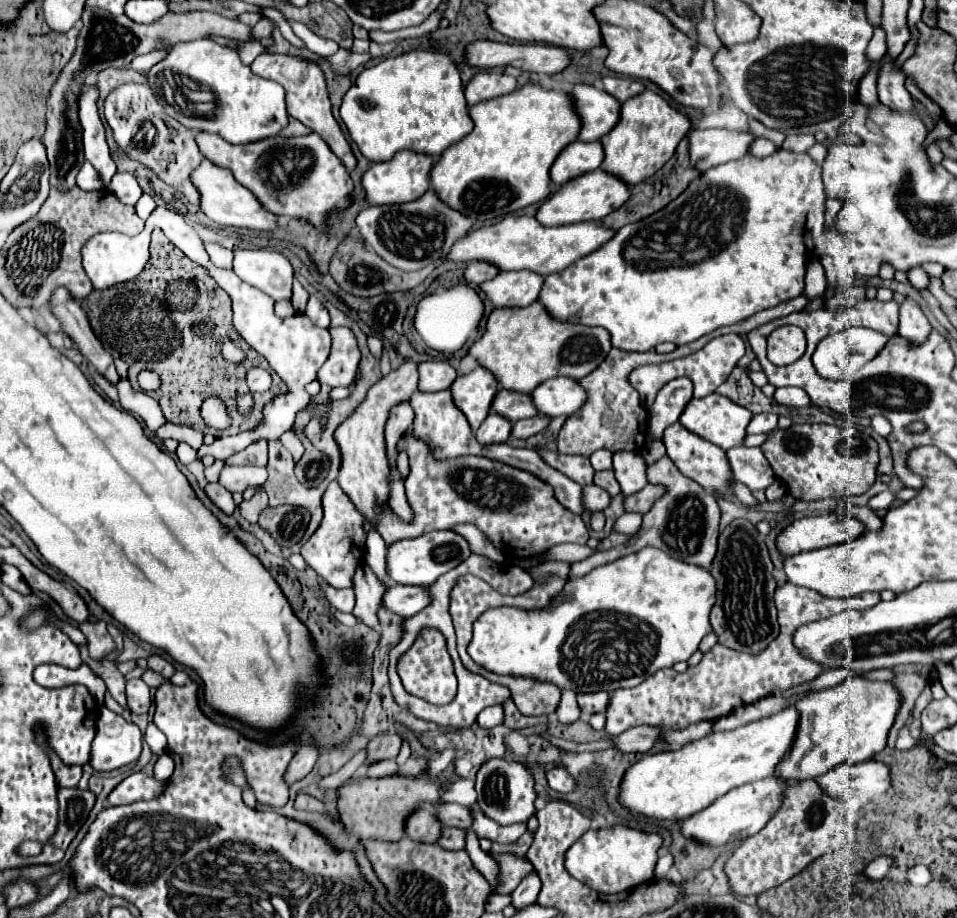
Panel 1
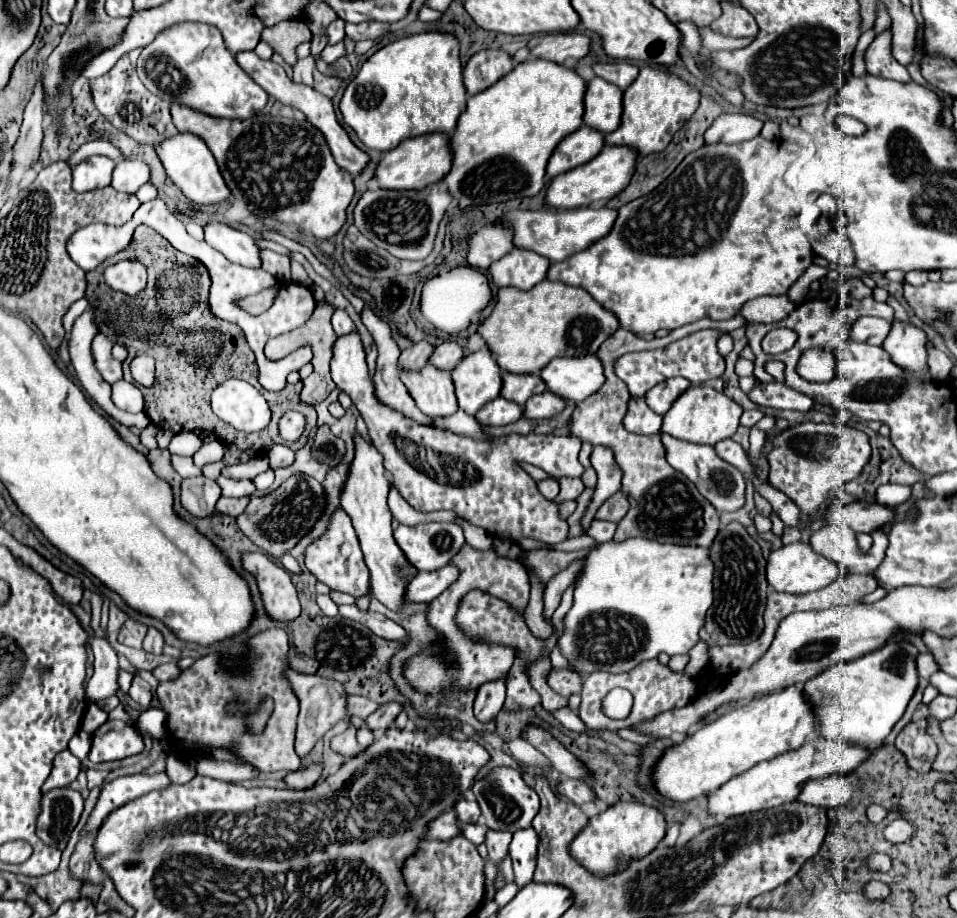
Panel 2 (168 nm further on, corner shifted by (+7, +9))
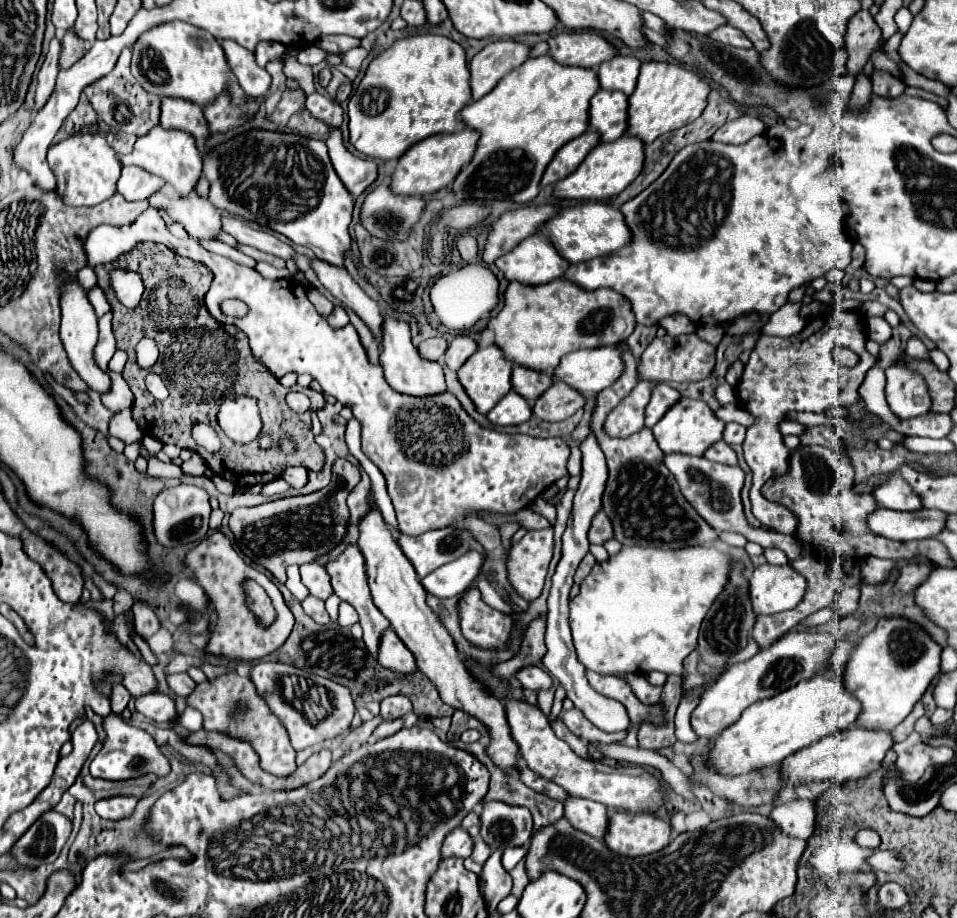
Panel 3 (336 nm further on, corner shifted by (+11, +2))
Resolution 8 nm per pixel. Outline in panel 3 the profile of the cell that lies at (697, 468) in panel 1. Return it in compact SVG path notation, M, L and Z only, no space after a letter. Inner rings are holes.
M668 453L664 457L664 465L676 477L676 481L680 485L680 491L686 497L686 501L716 531L736 531L736 533L742 533L748 541L754 541L754 543L758 543L762 547L778 547L778 549L782 549L786 553L790 563L804 557L804 555L808 555L804 545L794 535L784 537L784 533L772 533L770 529L754 529L754 527L748 525L744 509L742 509L742 501L740 501L740 489L744 485L744 471L740 467L712 463L712 461L704 459L704 457L688 457L684 453Z

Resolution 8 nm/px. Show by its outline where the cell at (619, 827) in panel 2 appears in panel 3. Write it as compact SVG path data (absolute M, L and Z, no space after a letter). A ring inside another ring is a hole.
M618 811L610 817L608 821L608 833L604 833L604 843L608 845L608 849L612 849L614 853L618 855L624 855L624 857L640 857L640 855L648 855L648 853L656 853L660 849L664 849L670 841L670 823L660 819L660 817L654 817L654 815L648 815L648 813L624 813L624 811Z

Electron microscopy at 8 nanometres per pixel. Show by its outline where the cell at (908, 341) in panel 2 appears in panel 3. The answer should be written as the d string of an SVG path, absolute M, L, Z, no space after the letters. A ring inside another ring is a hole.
M904 359L894 361L886 369L886 401L900 419L918 417L930 411L932 401L924 379L914 369L908 369Z

